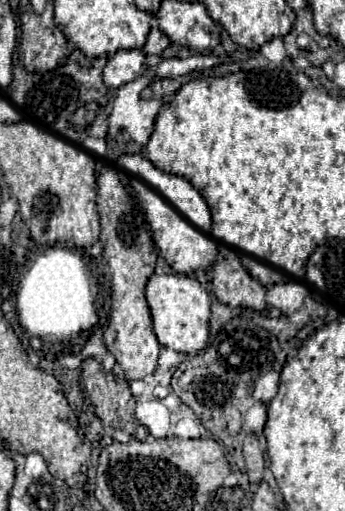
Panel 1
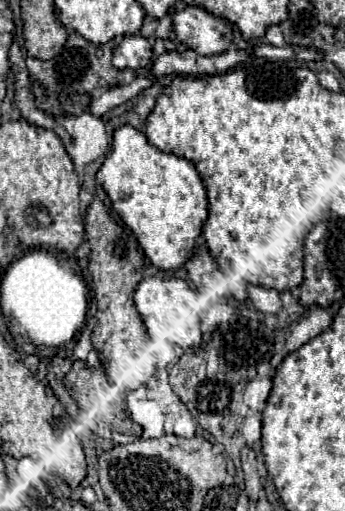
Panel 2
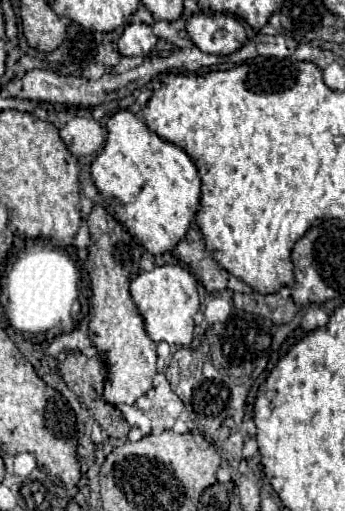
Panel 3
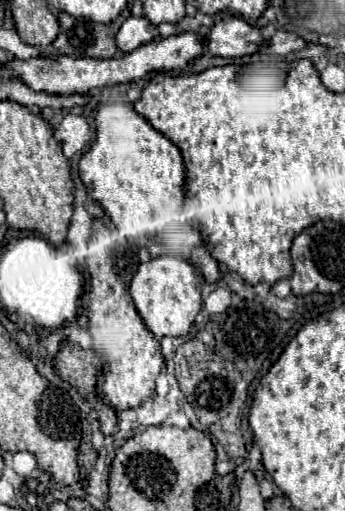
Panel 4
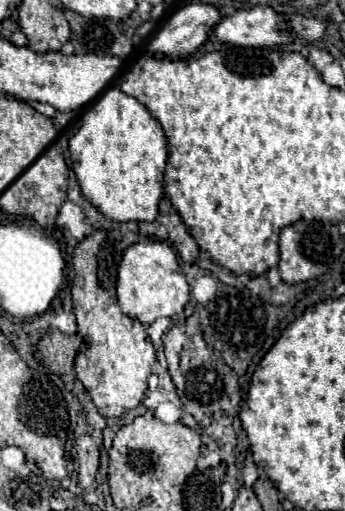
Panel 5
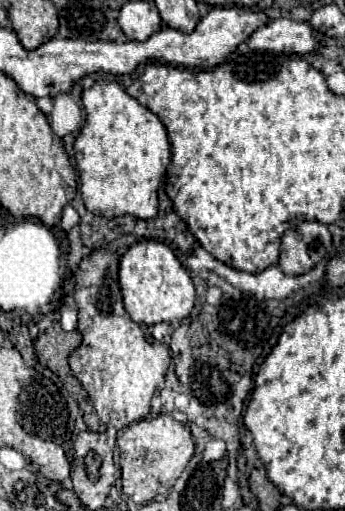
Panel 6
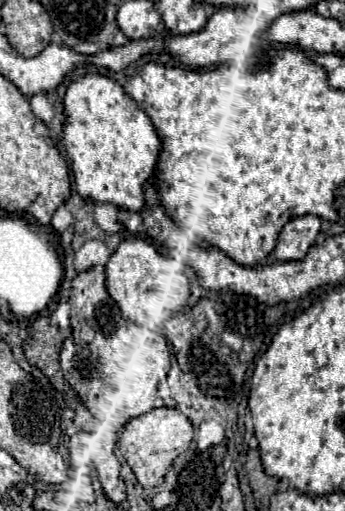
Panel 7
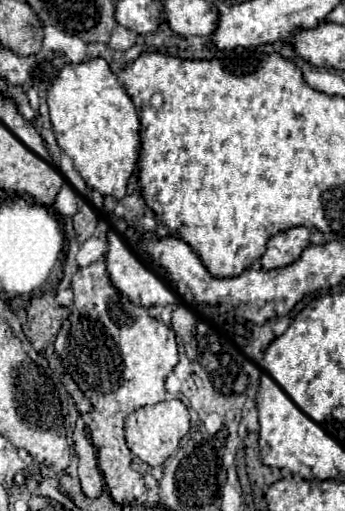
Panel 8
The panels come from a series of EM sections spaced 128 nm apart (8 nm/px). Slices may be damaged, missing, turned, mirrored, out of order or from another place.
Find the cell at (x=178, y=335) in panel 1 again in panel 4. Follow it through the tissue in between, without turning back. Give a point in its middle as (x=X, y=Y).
(x=167, y=292)

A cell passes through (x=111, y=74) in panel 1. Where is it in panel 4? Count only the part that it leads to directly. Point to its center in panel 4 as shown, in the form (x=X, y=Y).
(x=136, y=33)

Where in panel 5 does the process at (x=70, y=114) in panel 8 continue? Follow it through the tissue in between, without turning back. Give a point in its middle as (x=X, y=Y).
(x=119, y=155)

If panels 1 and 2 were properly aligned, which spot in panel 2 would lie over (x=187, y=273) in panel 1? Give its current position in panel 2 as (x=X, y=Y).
(x=178, y=285)

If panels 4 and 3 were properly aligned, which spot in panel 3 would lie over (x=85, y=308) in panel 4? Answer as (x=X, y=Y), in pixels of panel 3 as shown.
(x=81, y=309)

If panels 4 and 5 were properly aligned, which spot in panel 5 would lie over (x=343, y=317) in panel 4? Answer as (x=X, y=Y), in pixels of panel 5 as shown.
(x=337, y=316)

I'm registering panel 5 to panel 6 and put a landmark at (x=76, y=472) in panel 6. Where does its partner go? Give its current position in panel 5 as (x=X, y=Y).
(x=71, y=467)

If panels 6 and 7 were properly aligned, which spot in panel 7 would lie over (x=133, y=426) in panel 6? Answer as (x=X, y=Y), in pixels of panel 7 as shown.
(x=134, y=421)

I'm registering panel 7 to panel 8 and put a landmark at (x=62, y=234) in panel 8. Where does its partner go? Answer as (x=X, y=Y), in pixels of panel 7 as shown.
(x=53, y=247)

